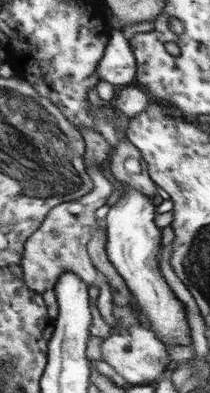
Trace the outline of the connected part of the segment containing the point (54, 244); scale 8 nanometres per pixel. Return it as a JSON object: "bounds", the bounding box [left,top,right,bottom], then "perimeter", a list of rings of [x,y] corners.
{"bounds":[21,166,117,294],"perimeter":[[[105,166],[90,168],[89,173],[95,180],[94,191],[78,201],[64,203],[50,211],[50,216],[44,221],[42,228],[34,233],[26,243],[26,250],[21,264],[24,270],[24,279],[32,290],[48,294],[54,290],[64,272],[74,272],[86,280],[90,286],[99,282],[100,270],[92,260],[89,244],[94,235],[106,227],[106,221],[98,218],[98,208],[108,204],[108,198],[117,190],[116,184],[110,177]]]}

